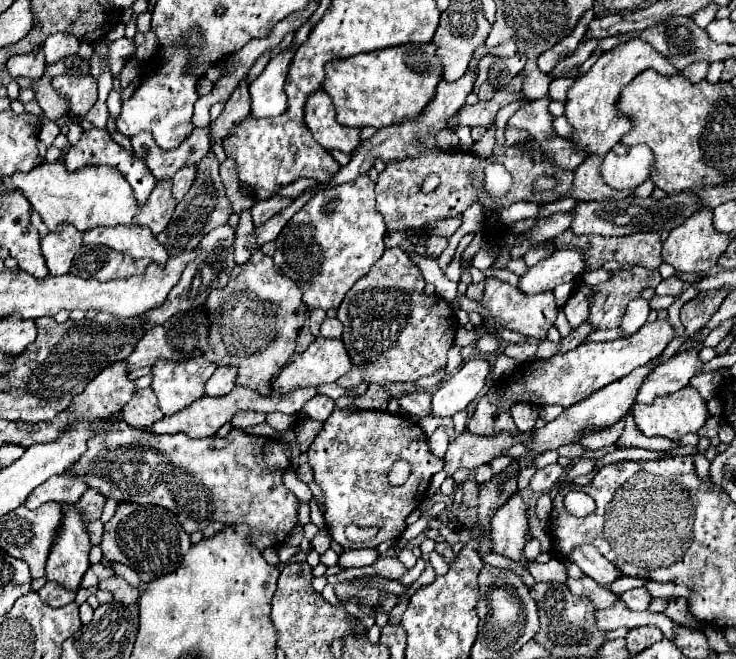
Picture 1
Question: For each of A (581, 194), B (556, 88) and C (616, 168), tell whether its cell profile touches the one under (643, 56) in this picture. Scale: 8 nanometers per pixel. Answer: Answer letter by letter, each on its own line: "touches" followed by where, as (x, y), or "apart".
A: touches (595, 156)
B: touches (567, 90)
C: touches (611, 148)

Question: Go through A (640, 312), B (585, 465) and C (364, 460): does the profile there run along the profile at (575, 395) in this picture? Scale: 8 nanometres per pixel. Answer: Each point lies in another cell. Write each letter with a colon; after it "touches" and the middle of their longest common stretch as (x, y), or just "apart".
A: touches (636, 332)
B: apart
C: apart

